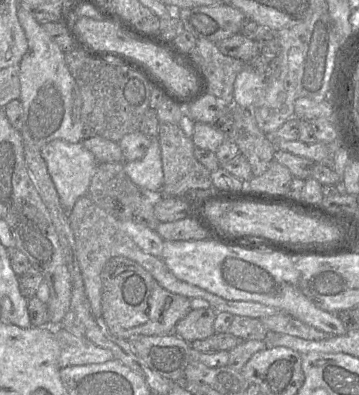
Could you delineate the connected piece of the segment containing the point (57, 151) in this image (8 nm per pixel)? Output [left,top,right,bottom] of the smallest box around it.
[40,139,99,212]

